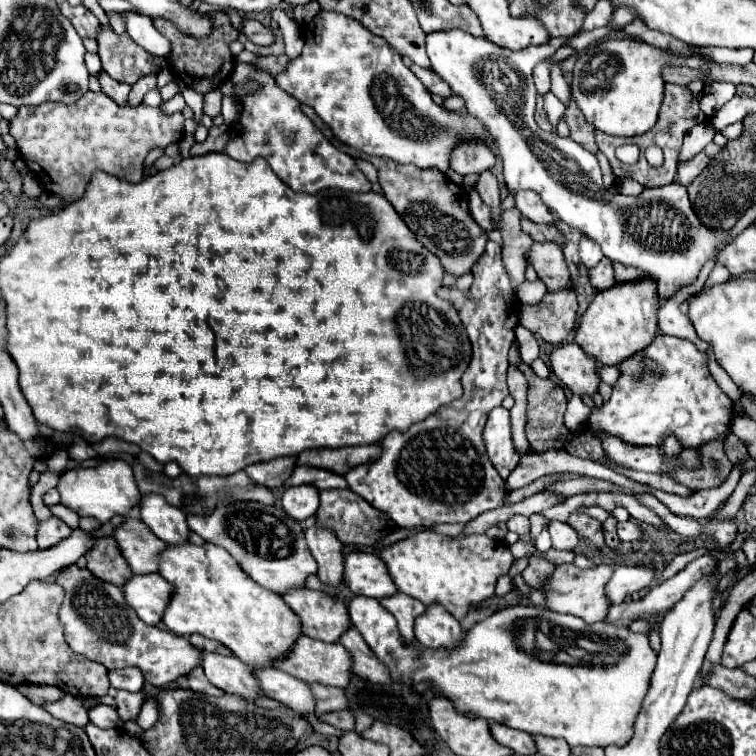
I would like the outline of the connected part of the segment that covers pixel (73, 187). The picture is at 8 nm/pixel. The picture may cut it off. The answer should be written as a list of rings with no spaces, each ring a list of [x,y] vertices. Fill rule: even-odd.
[[[89,93],[73,105],[45,103],[37,107],[19,107],[17,117],[11,119],[11,135],[15,137],[27,167],[39,175],[43,189],[47,193],[61,195],[65,203],[73,203],[83,197],[97,169],[103,169],[105,173],[125,179],[129,183],[139,183],[143,179],[143,161],[147,153],[155,147],[167,147],[171,143],[177,143],[183,137],[183,121],[185,119],[181,113],[163,115],[157,107],[143,105],[121,107],[103,93]]]

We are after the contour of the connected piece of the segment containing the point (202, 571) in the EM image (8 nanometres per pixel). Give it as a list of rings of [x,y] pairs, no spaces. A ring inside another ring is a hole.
[[[191,541],[169,545],[159,555],[159,575],[169,585],[173,585],[169,605],[161,619],[163,625],[173,633],[183,633],[183,635],[201,633],[205,637],[217,639],[247,665],[269,667],[275,659],[281,659],[289,651],[289,647],[295,643],[297,635],[301,633],[301,621],[297,621],[297,617],[287,607],[287,603],[277,593],[267,591],[261,585],[255,585],[223,547],[217,547],[213,543],[193,545]]]

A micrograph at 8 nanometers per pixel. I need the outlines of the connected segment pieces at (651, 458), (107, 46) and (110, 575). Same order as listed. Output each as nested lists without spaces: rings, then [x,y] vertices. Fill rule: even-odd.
[[[601,433],[599,437],[601,437],[605,453],[621,467],[649,471],[649,473],[659,473],[661,469],[665,469],[665,463],[661,459],[661,453],[657,451],[657,447],[647,447],[647,445],[635,447],[635,445],[625,443],[619,437],[607,435],[607,433]]]
[[[101,27],[97,43],[103,69],[113,79],[121,79],[123,83],[133,85],[141,75],[159,71],[151,63],[151,55],[145,49],[137,47],[137,43],[127,33],[117,35],[115,31]]]
[[[97,537],[95,545],[85,553],[85,559],[87,569],[93,575],[113,585],[121,585],[131,575],[131,569],[125,565],[125,559],[113,537]]]

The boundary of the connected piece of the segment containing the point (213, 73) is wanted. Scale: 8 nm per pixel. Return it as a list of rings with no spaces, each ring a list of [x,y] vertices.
[[[215,11],[215,13],[207,13],[207,17],[211,19],[211,33],[203,39],[195,39],[191,35],[185,35],[177,29],[175,23],[171,23],[169,19],[163,17],[155,17],[153,25],[155,29],[165,35],[171,43],[171,65],[173,67],[173,75],[177,73],[177,77],[193,91],[197,91],[199,95],[205,95],[207,91],[217,89],[223,81],[227,81],[231,77],[233,65],[235,65],[235,57],[229,51],[229,43],[237,39],[239,31],[231,25],[229,17],[223,11]]]

